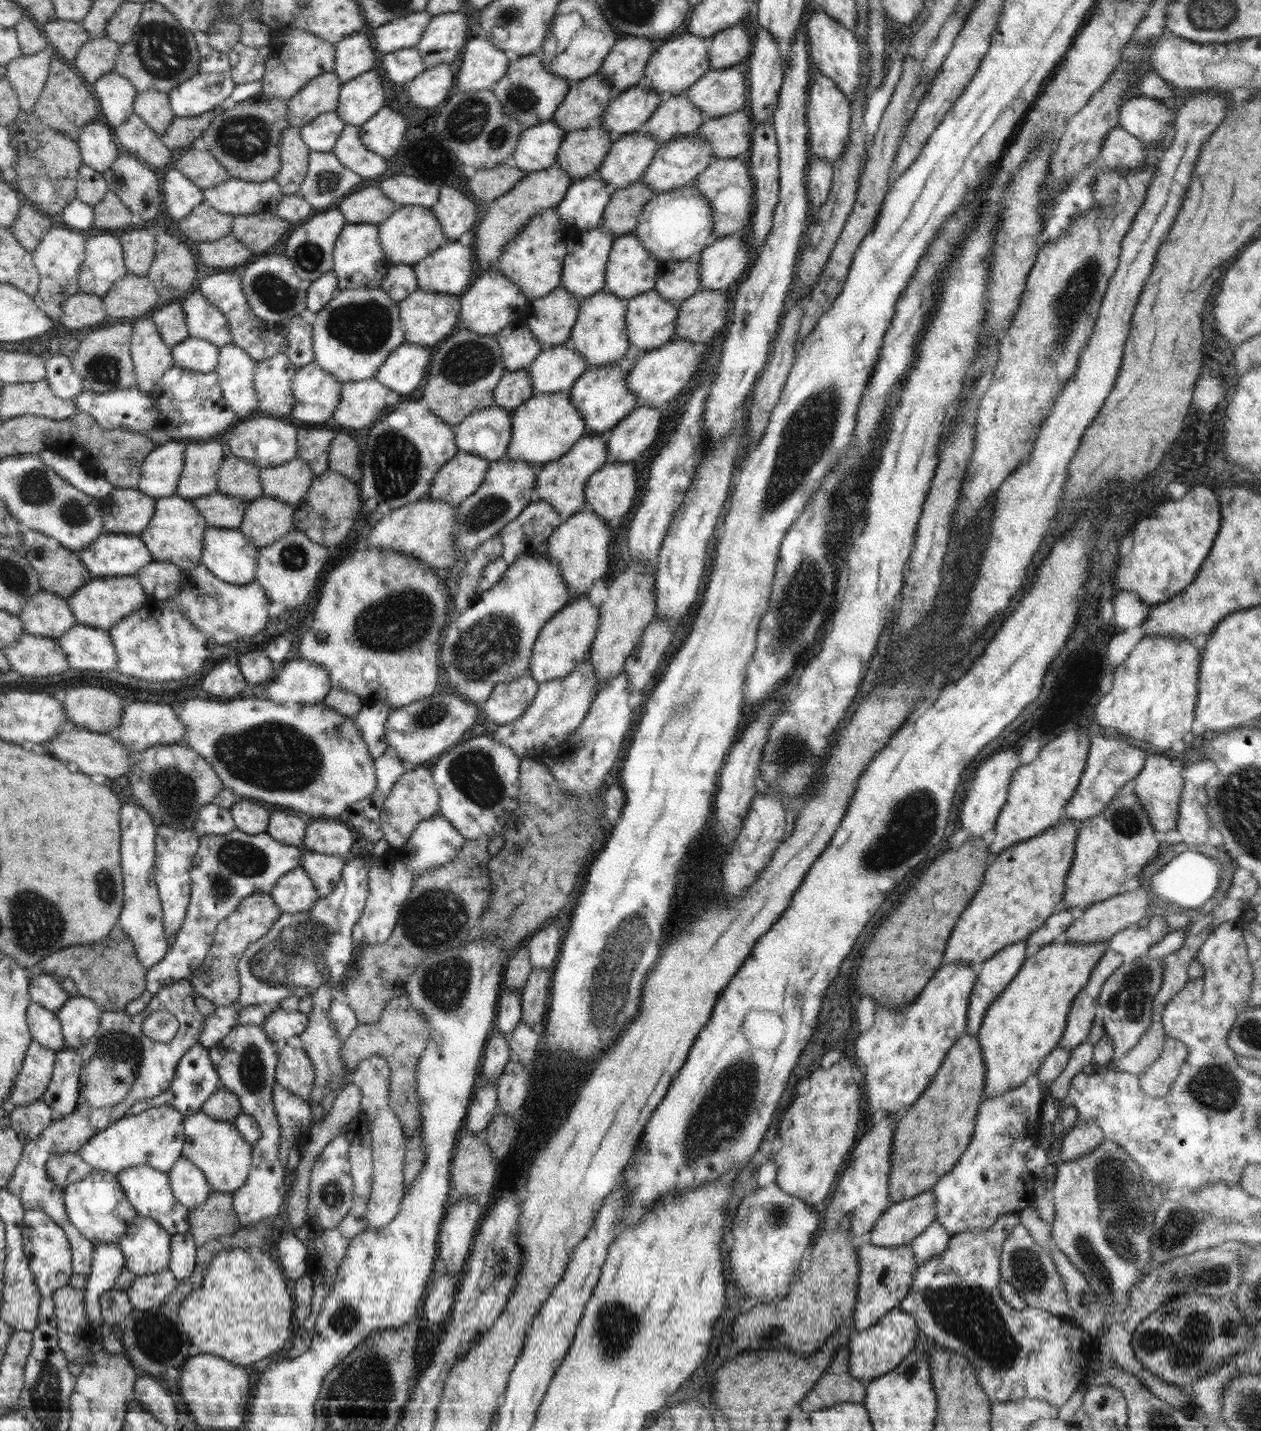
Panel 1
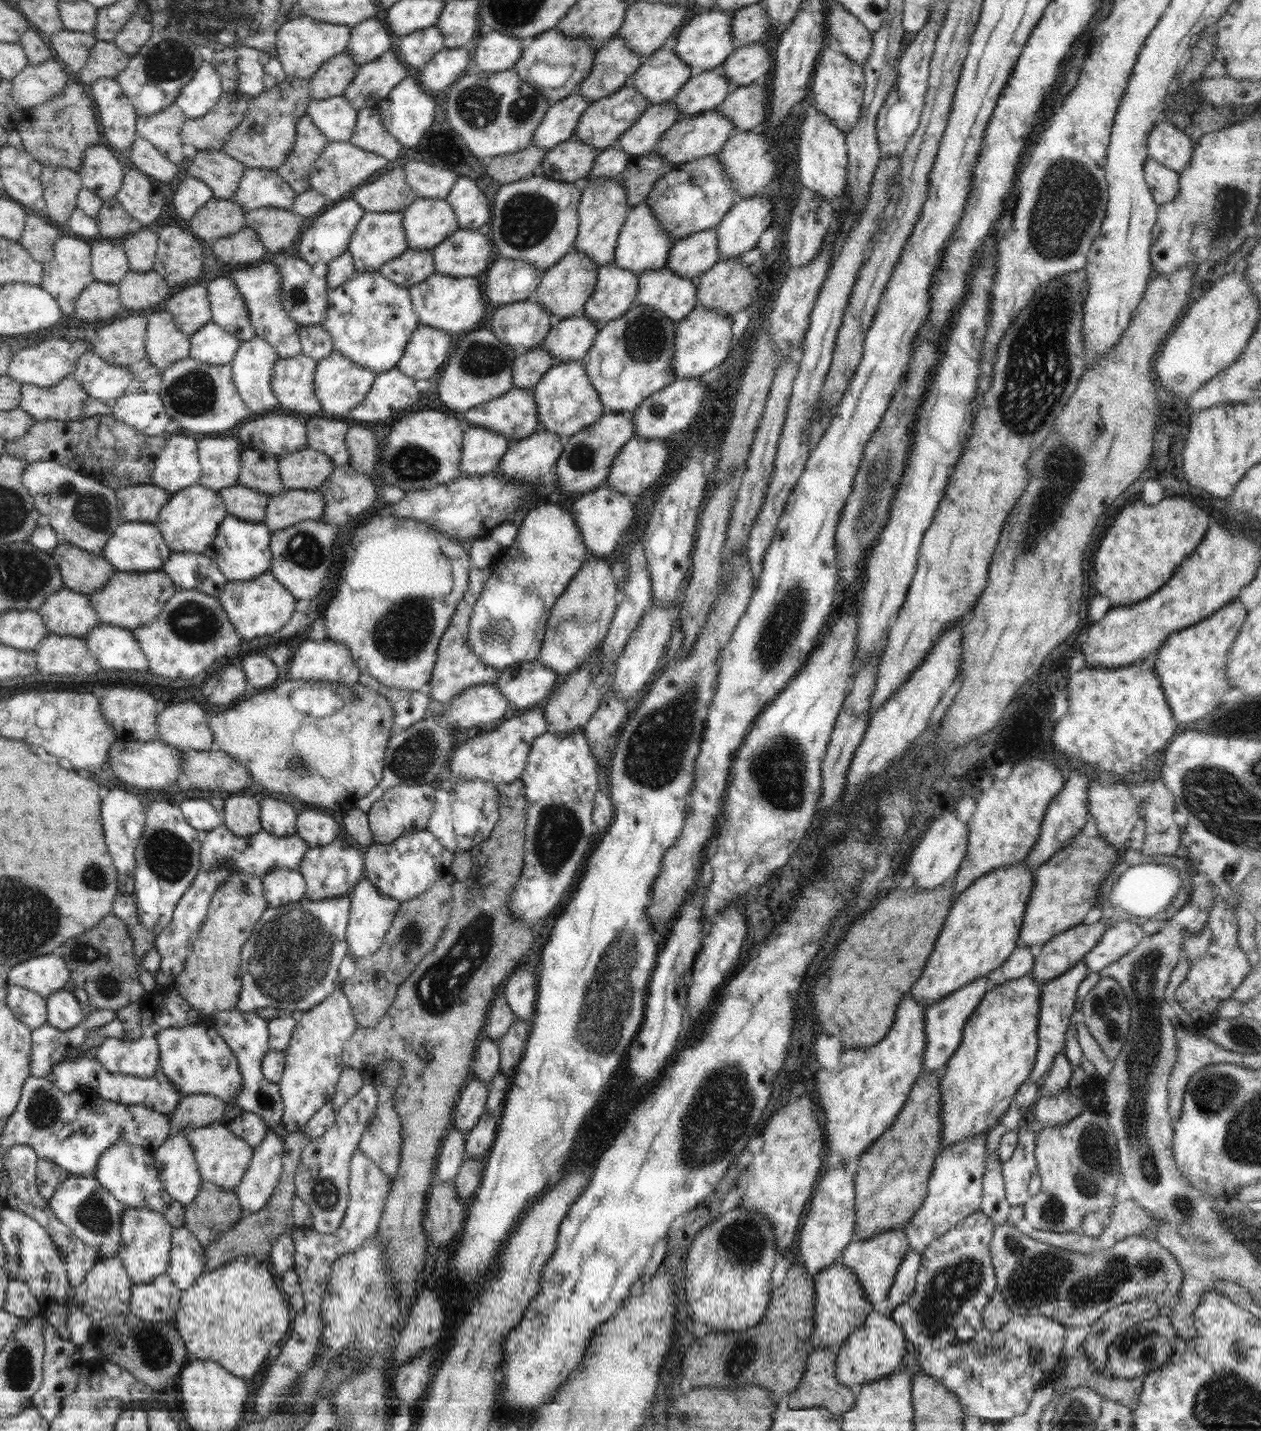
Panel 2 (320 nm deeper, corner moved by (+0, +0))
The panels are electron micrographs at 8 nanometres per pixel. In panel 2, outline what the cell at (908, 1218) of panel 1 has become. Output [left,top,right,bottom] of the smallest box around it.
[840,1228,910,1318]

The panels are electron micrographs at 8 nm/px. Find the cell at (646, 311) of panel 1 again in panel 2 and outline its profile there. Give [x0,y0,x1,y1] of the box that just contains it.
[638,268,697,323]

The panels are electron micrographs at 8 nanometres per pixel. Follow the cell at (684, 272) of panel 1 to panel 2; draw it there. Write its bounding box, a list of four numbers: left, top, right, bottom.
[665,229,721,282]

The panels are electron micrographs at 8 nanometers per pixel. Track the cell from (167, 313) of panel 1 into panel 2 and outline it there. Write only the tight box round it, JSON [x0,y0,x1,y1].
[166,284,213,338]

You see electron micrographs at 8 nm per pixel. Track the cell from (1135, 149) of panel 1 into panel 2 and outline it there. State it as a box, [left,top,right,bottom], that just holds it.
[1143,157,1179,205]

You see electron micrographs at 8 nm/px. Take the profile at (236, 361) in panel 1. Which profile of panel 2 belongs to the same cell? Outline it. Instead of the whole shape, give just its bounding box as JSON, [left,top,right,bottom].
[231,336,279,414]

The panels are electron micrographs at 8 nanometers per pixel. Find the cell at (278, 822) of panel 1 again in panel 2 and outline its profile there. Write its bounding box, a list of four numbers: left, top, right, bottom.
[259,797,296,835]

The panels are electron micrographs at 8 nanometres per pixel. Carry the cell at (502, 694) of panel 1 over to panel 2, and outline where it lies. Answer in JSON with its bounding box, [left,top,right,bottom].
[496,661,561,709]

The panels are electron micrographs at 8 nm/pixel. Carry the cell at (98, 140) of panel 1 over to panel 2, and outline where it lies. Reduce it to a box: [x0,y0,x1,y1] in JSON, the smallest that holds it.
[78,145,123,199]

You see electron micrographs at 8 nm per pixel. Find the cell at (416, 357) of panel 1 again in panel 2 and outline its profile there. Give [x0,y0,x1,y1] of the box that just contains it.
[396,325,452,380]

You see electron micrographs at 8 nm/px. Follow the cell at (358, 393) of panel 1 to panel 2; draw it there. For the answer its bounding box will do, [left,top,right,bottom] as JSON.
[347,368,424,422]

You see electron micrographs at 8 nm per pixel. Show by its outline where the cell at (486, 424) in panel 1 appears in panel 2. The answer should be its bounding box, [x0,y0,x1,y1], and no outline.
[462,386,540,442]

